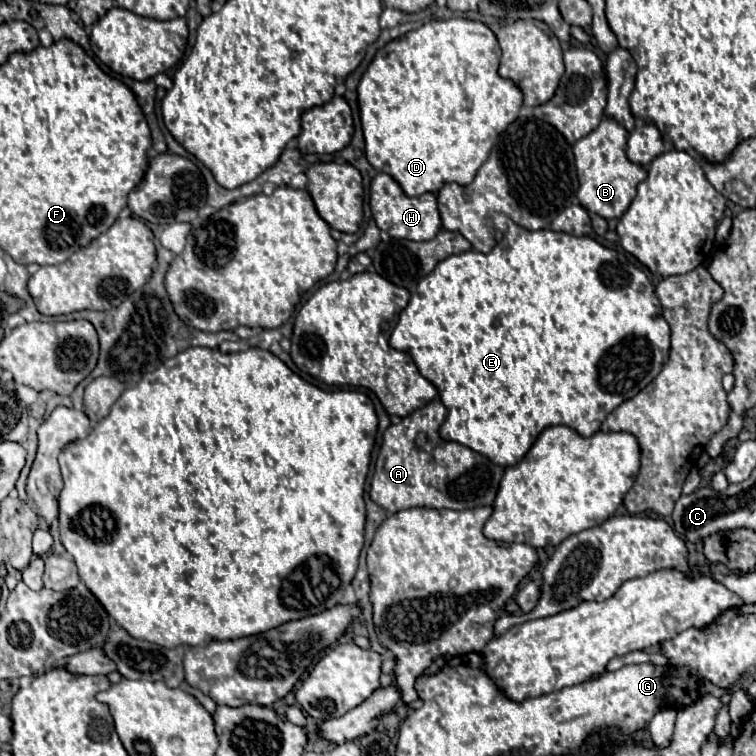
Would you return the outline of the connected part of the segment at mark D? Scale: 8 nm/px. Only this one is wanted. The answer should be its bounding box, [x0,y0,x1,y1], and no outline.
[357,17,523,197]

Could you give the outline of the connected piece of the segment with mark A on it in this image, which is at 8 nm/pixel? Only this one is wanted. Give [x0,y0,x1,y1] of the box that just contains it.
[371,399,505,513]

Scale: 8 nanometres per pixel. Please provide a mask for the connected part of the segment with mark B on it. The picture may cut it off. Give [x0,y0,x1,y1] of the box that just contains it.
[573,117,647,219]

